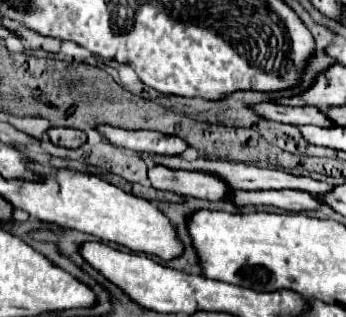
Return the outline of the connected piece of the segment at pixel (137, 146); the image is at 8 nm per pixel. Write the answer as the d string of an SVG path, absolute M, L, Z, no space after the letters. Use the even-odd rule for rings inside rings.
M111 125L95 127L111 145L119 149L129 149L135 153L155 153L155 155L181 155L187 143L175 135L163 135L159 131L127 131Z

